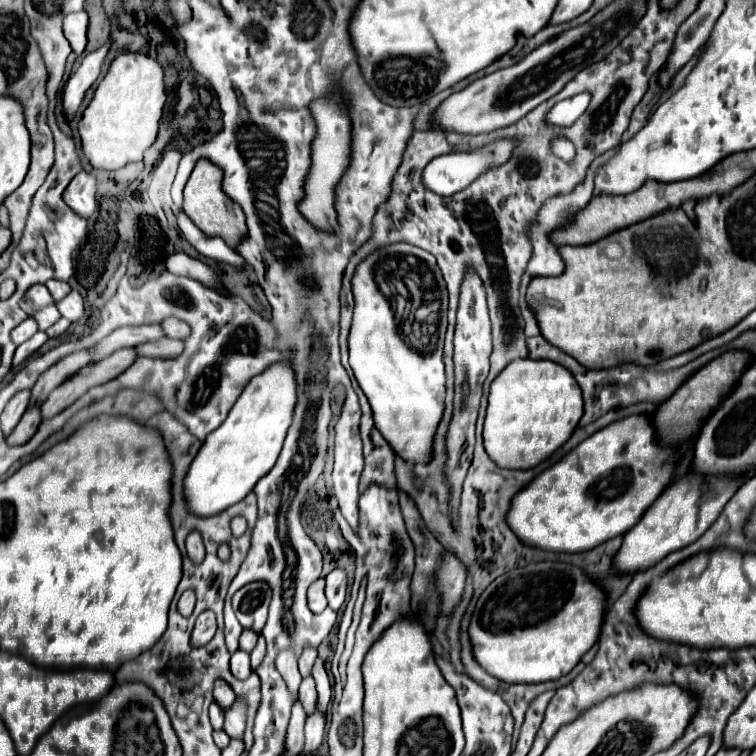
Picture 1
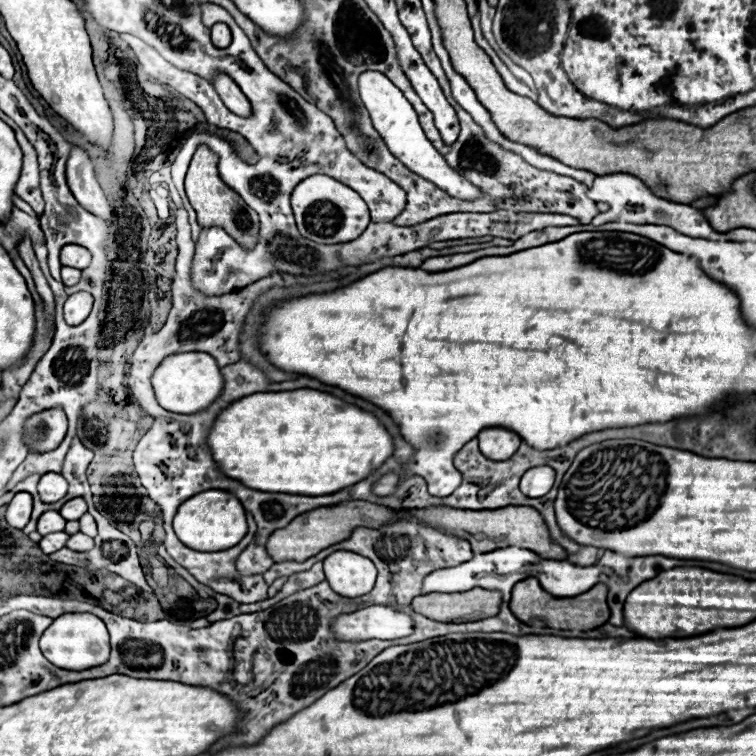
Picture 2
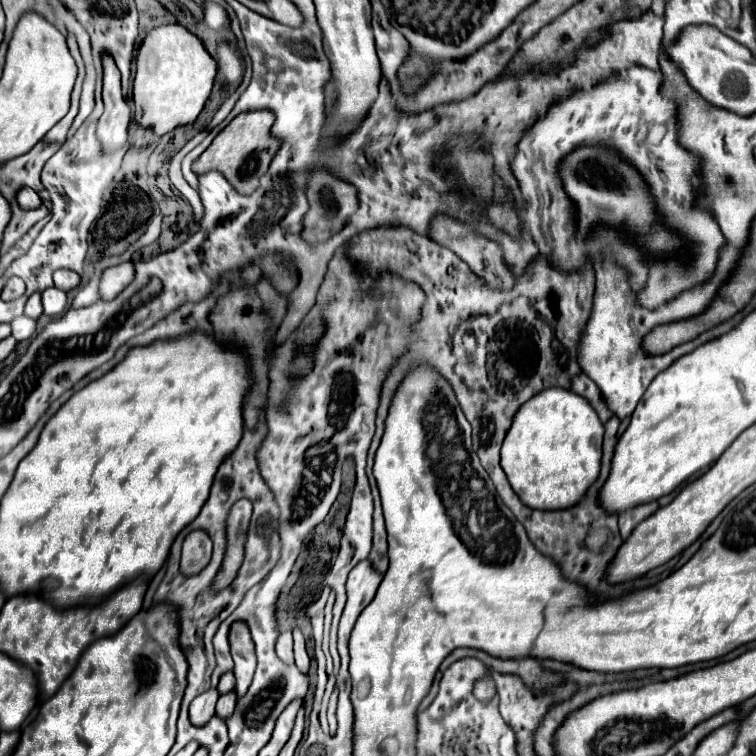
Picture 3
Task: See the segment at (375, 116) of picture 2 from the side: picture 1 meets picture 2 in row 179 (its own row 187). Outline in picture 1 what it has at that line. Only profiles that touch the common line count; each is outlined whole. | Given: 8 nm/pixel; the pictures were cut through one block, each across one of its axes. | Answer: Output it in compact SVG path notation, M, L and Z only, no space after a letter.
M498 140L496 144L490 144L488 148L480 148L474 152L450 152L450 154L438 156L432 162L428 162L428 166L422 170L422 184L424 184L424 188L428 188L434 194L452 196L454 192L460 192L468 184L472 184L472 180L476 180L476 176L480 176L490 166L504 164L508 160L508 156L512 154L512 148L514 148L512 140Z

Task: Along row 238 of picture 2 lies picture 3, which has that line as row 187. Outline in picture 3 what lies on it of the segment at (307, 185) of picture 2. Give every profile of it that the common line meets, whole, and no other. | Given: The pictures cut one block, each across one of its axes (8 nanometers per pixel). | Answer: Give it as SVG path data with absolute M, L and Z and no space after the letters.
M316 170L310 176L310 184L308 184L308 200L310 200L310 212L304 218L304 240L308 240L310 244L316 242L324 242L328 240L328 236L332 236L334 232L338 232L342 228L342 224L356 212L358 208L358 200L356 200L356 188L348 182L336 180L334 176L328 176L328 172L324 170Z

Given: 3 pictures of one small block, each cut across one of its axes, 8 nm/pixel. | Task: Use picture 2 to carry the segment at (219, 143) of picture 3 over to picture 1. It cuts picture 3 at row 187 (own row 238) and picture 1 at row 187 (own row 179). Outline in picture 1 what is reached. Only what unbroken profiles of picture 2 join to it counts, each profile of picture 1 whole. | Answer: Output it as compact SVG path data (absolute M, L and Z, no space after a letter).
M204 158L198 160L184 188L184 212L206 236L220 236L232 250L236 250L238 244L244 240L244 236L248 236L248 228L242 208L222 192L220 184L222 184L220 168L210 164L210 160Z

